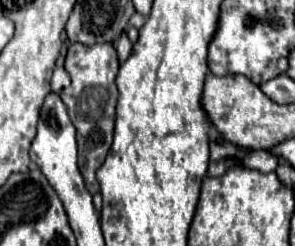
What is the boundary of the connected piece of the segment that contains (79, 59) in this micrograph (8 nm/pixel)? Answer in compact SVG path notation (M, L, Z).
M71 43L65 55L65 71L71 79L71 85L61 89L61 99L69 109L69 117L77 129L77 143L79 143L79 171L85 179L85 187L91 195L99 191L99 183L95 179L97 167L105 161L111 141L113 141L113 127L115 127L115 103L117 103L117 87L115 77L119 71L119 61L115 47L111 43L99 45L79 45Z

